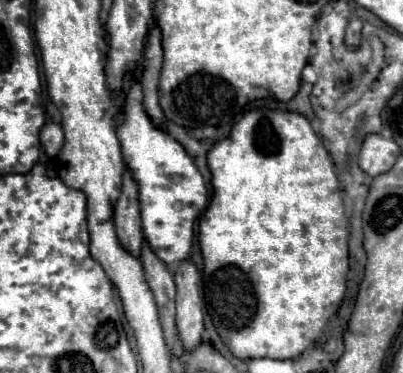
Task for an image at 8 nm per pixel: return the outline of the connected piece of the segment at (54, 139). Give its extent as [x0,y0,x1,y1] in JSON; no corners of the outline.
[39,123,65,157]

